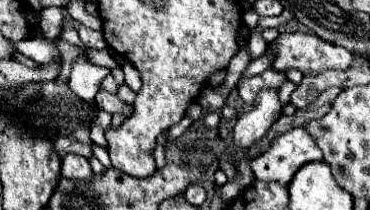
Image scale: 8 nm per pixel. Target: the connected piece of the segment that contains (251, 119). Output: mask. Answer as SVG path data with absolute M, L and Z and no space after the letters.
M265 88L257 92L253 108L239 114L237 124L233 128L233 146L247 150L253 142L263 138L267 130L281 116L283 104L279 100L277 88Z

